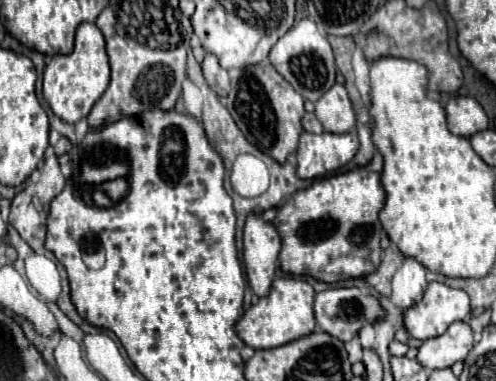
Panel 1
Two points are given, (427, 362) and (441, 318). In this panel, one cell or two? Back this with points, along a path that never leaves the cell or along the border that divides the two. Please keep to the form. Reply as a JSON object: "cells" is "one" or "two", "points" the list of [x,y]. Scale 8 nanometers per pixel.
{"cells":"two","points":[[419,343],[431,339],[431,337],[442,335],[447,331],[451,323],[467,321]]}

